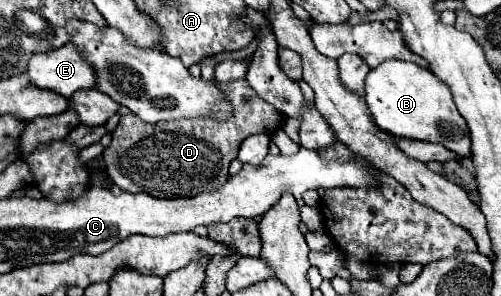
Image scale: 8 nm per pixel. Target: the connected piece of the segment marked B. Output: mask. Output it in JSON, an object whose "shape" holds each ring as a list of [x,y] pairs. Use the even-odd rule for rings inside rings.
{"shape":[[[383,62],[367,74],[365,92],[367,110],[373,114],[375,124],[381,130],[393,136],[441,144],[459,158],[471,156],[471,138],[467,122],[459,114],[449,86],[443,84],[431,70],[411,62]]]}

